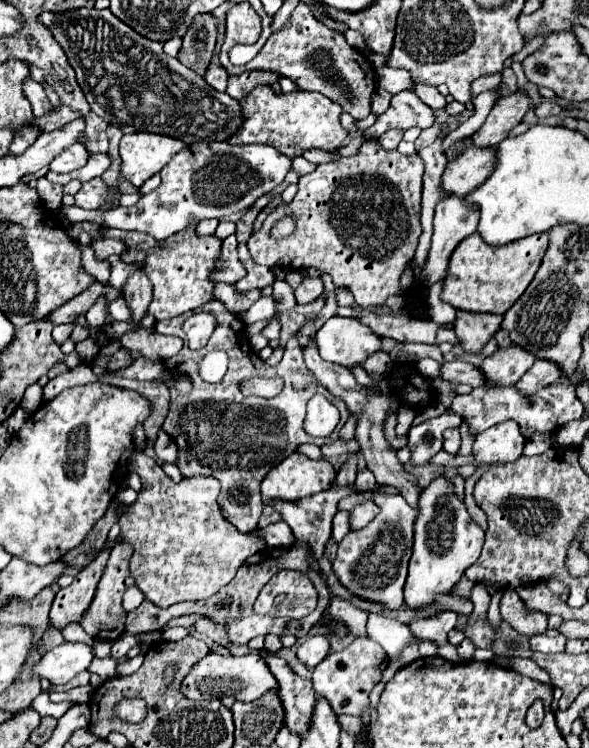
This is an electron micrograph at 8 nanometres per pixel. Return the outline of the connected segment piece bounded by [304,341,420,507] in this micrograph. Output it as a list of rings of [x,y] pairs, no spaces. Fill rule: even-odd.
[[[312,341],[308,347],[304,347],[304,361],[306,361],[306,367],[312,371],[312,375],[330,391],[334,393],[336,397],[344,399],[346,405],[348,405],[348,411],[350,413],[356,413],[358,415],[358,427],[356,427],[356,439],[360,441],[360,447],[362,447],[362,453],[364,453],[364,459],[368,463],[368,469],[376,475],[376,481],[378,483],[388,483],[388,485],[394,485],[400,489],[400,493],[404,495],[404,499],[416,507],[418,505],[418,495],[420,495],[420,487],[416,487],[416,477],[410,475],[408,471],[404,471],[404,465],[396,459],[396,451],[390,451],[388,447],[388,441],[384,439],[384,419],[386,419],[386,413],[390,409],[396,409],[398,407],[398,399],[394,395],[374,395],[370,393],[366,387],[358,385],[352,371],[348,367],[342,367],[338,363],[326,363],[320,359],[318,355],[318,345]]]

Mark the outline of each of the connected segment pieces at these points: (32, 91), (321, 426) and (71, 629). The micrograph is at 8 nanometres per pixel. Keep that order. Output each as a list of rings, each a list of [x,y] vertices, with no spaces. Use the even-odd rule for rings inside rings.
[[[31,76],[26,77],[26,81],[24,81],[23,84],[23,91],[31,102],[34,114],[40,114],[41,117],[52,110],[45,90],[39,83],[33,80]]]
[[[316,393],[308,401],[308,415],[306,415],[304,429],[316,437],[328,437],[338,425],[338,419],[340,419],[338,407],[330,403],[322,393]]]
[[[70,623],[70,625],[66,625],[66,627],[60,631],[60,635],[62,635],[66,641],[82,641],[82,643],[88,643],[88,645],[94,643],[94,639],[86,635],[86,631],[82,629],[80,623]]]

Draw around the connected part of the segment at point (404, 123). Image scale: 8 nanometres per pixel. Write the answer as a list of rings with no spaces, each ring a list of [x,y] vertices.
[[[402,91],[392,97],[392,103],[384,115],[378,117],[378,123],[364,131],[366,139],[378,139],[388,129],[410,129],[410,127],[430,127],[434,123],[434,111],[420,101],[414,91]]]

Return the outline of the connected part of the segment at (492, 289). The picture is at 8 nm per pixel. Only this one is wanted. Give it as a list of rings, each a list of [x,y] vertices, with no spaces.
[[[478,233],[468,235],[466,239],[462,239],[462,243],[454,249],[454,255],[450,257],[450,267],[442,287],[442,299],[452,307],[464,311],[506,313],[534,279],[540,261],[546,253],[546,247],[546,233],[506,243],[506,247],[486,247]]]

